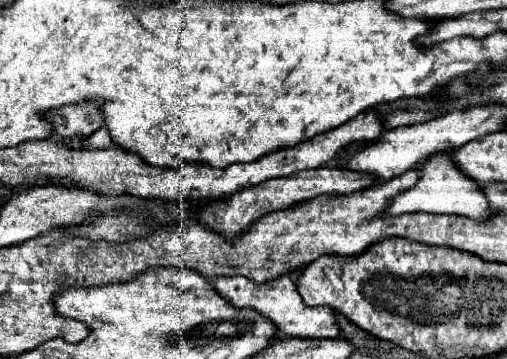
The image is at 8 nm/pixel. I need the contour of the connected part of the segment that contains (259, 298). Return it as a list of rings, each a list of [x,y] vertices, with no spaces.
[[[284,274],[268,282],[252,282],[250,278],[244,276],[234,276],[234,278],[218,278],[214,282],[218,294],[226,298],[232,306],[236,308],[252,308],[264,318],[270,318],[276,326],[278,332],[284,336],[292,338],[336,338],[340,336],[336,318],[332,308],[328,306],[306,306],[298,294],[298,286],[292,280],[292,276]]]

